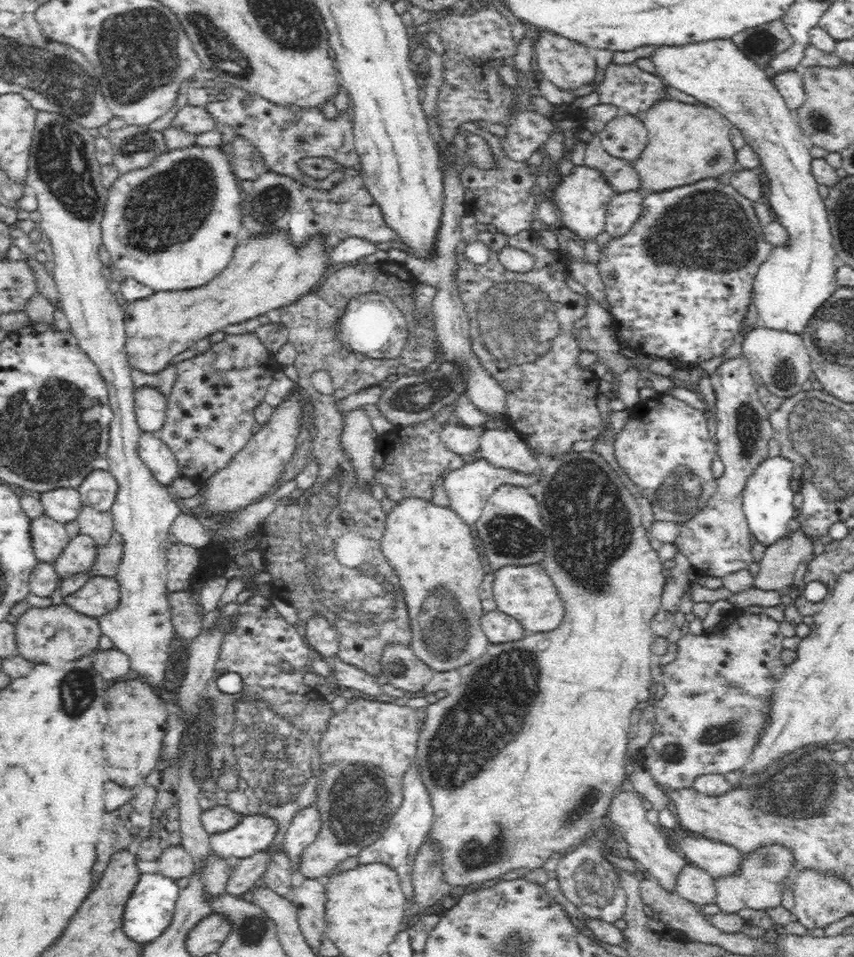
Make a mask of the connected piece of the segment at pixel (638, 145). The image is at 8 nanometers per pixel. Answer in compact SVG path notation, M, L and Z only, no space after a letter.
M621 112L597 133L609 156L630 164L645 152L648 146L648 131L642 117Z

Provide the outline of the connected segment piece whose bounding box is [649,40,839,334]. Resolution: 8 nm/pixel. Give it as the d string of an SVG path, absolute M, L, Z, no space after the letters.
M732 40L714 41L712 43L697 43L684 47L656 47L649 57L658 72L658 77L666 85L690 95L700 103L716 109L726 117L731 125L736 126L746 144L752 145L761 159L763 172L768 177L770 196L768 203L780 221L790 231L790 244L784 248L773 248L770 256L758 270L754 278L754 306L760 317L761 325L788 332L800 333L809 326L810 320L826 303L829 296L838 288L833 265L835 252L832 246L832 235L827 217L824 199L818 193L818 183L810 171L813 158L810 150L804 145L804 133L798 120L778 94L775 85L768 79L763 67L750 61Z

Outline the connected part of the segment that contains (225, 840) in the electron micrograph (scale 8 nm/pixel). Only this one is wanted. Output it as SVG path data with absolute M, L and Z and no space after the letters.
M244 816L234 828L226 829L210 836L213 854L220 860L254 856L256 852L266 851L275 837L277 826L265 816Z

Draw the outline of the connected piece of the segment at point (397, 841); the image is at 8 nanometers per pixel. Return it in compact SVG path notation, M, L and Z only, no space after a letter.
M410 768L410 776L406 780L406 790L404 798L399 804L399 808L390 818L387 828L382 832L382 836L377 838L370 846L365 846L357 855L356 862L359 865L370 863L382 863L396 871L399 878L402 893L406 902L412 900L412 873L416 855L420 852L420 846L427 840L427 834L433 823L433 811L429 803L429 794L422 790L422 782L416 776L416 770Z

